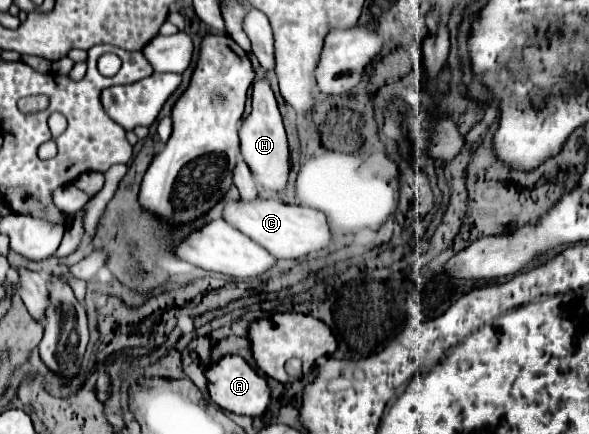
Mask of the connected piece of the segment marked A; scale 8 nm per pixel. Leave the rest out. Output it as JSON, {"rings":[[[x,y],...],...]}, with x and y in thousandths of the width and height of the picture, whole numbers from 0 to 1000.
{"rings":[[[390,818],[374,827],[367,841],[360,841],[350,855],[353,869],[353,896],[357,896],[357,919],[401,956],[418,956],[418,961],[445,961],[452,942],[458,938],[458,892],[448,869],[441,869],[411,823]]]}

